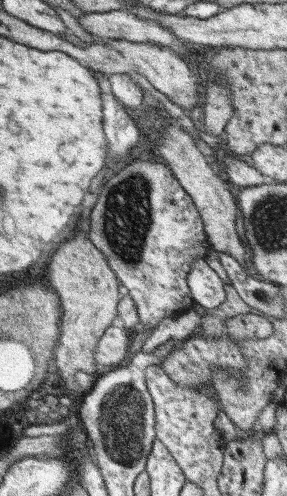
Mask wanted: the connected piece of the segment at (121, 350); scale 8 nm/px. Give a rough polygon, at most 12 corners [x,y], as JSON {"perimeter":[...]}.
{"perimeter":[[109,327],[97,362],[112,368],[127,363],[130,339],[124,328]]}

